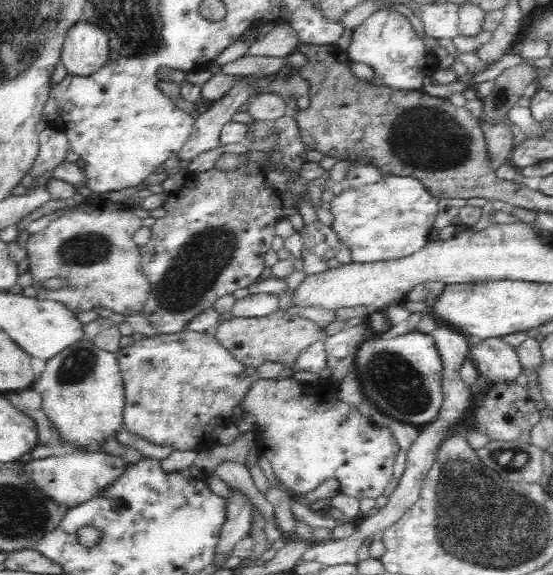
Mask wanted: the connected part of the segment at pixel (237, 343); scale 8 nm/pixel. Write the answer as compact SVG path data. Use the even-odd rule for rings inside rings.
M278 308L265 317L233 318L228 317L217 326L215 335L217 343L228 349L236 361L245 367L260 367L263 363L279 363L289 367L295 363L305 349L323 342L326 331L310 319L298 314L293 308Z

